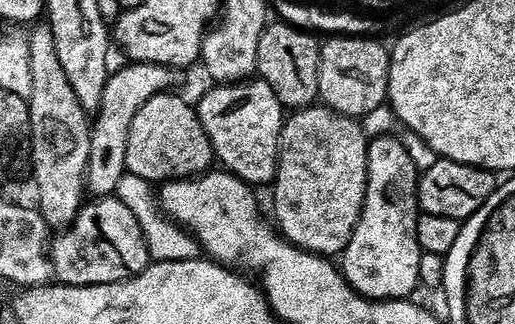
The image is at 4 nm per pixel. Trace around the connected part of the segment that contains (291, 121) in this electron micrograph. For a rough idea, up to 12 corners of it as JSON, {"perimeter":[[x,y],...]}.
{"perimeter":[[326,105],[284,118],[274,226],[324,257],[349,245],[369,135]]}

